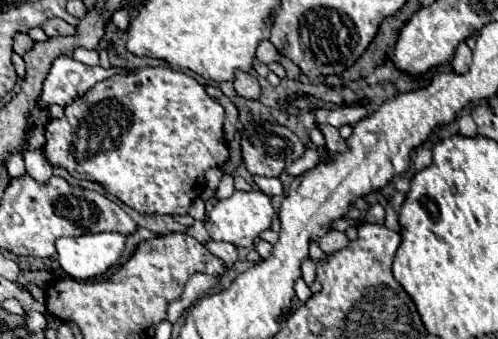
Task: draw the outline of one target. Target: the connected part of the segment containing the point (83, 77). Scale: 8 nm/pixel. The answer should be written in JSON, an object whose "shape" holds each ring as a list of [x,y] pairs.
{"shape":[[[59,56],[45,82],[43,82],[43,92],[41,92],[41,104],[59,104],[67,106],[71,104],[77,96],[85,94],[93,84],[113,76],[113,74],[125,74],[125,68],[101,68],[101,66],[87,66],[81,62],[71,60],[69,56]]]}

